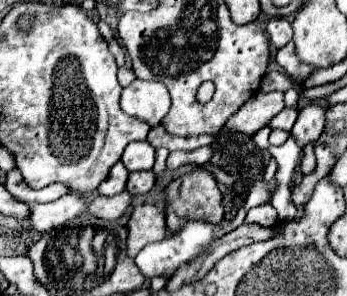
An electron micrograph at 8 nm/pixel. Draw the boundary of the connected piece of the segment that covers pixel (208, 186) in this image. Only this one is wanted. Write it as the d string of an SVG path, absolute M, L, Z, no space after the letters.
M201 165L193 167L189 173L181 175L177 181L169 183L165 187L163 195L167 199L167 207L165 207L167 227L173 229L173 231L179 229L189 219L203 219L203 221L211 221L211 223L219 223L223 219L223 197L221 197L221 191L217 189L217 183L215 183L213 175Z

